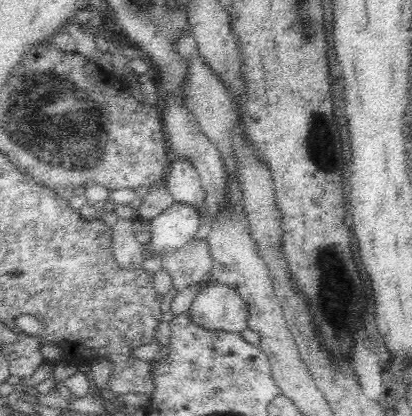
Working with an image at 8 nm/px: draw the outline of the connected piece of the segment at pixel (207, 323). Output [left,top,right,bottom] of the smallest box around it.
[189,282,247,333]

